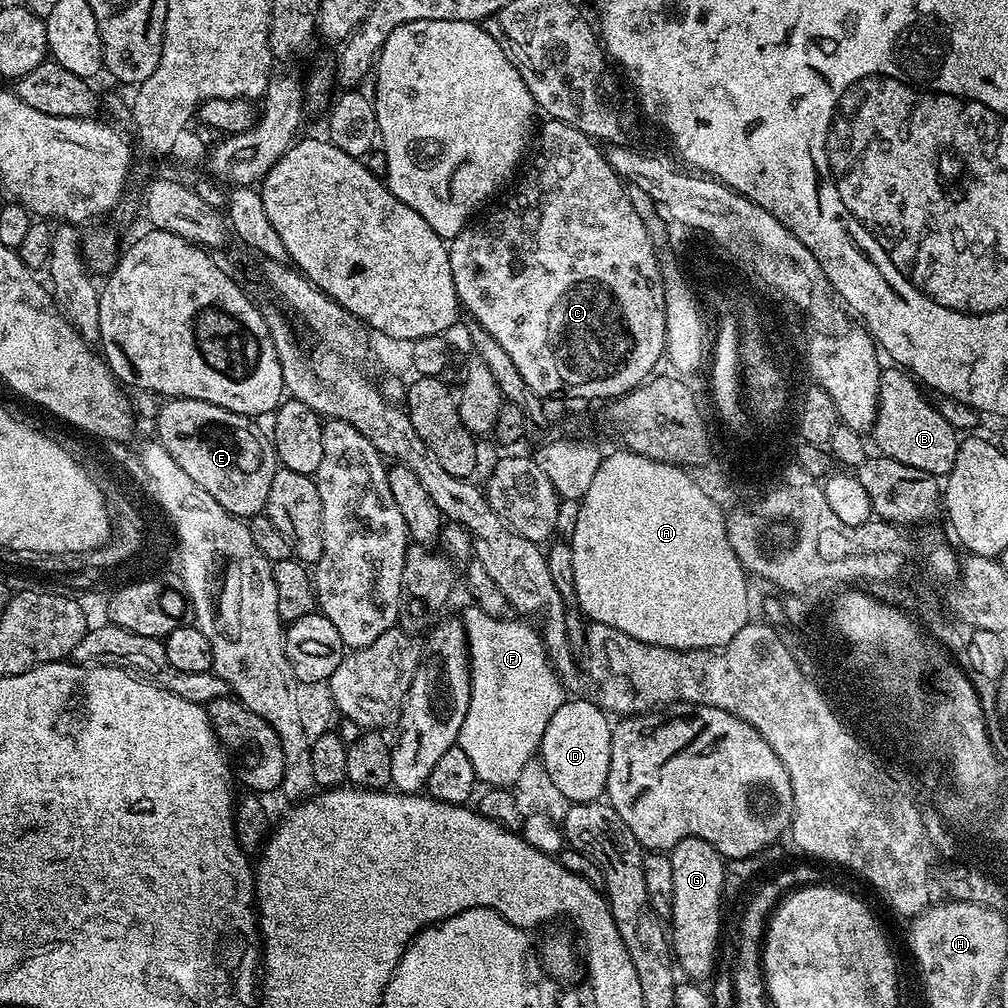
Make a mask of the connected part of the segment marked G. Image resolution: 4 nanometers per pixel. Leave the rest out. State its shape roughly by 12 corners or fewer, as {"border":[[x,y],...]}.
{"border":[[697,836],[670,857],[674,960],[696,982],[720,940],[725,857]]}

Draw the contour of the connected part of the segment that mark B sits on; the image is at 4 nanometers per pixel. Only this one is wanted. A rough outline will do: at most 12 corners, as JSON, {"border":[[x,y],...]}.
{"border":[[905,369],[880,374],[879,455],[944,478],[958,432]]}

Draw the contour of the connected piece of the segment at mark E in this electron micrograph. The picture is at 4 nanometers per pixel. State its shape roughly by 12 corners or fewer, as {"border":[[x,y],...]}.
{"border":[[169,399],[155,439],[231,515],[278,467],[251,416]]}

